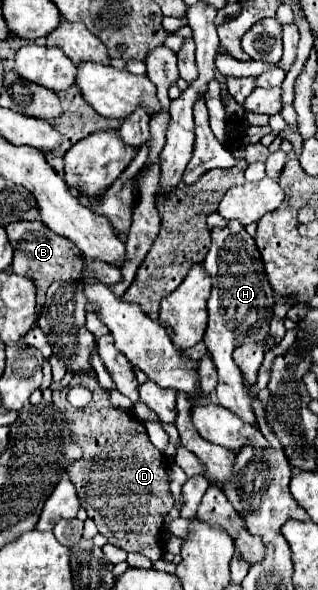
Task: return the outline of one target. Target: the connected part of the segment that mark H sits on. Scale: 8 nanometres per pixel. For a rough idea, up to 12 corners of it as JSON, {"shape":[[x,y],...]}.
{"shape":[[211,230],[203,342],[219,404],[255,424],[231,352],[267,336],[275,304],[253,236]]}

